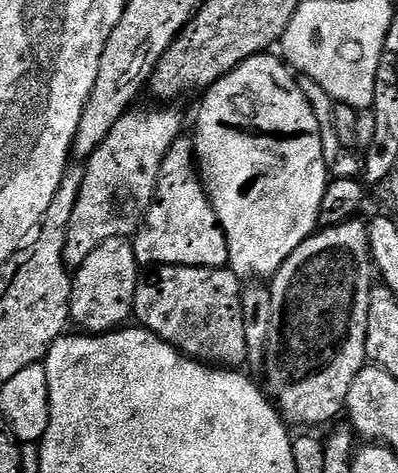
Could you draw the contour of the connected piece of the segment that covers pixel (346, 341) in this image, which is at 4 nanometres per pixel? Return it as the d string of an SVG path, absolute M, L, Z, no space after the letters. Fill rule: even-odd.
M350 220L340 222L338 225L316 229L302 244L295 249L281 264L281 268L270 279L269 285L273 296L273 324L269 327L269 340L267 341L267 361L265 363L265 375L267 374L267 386L270 397L277 407L280 415L288 423L300 422L303 428L315 428L322 422L331 422L335 417L344 413L349 396L349 388L353 388L353 380L357 380L357 372L361 372L367 362L367 349L365 348L365 336L369 324L369 296L373 285L373 259L371 257L371 241L367 235L369 226L366 221Z

